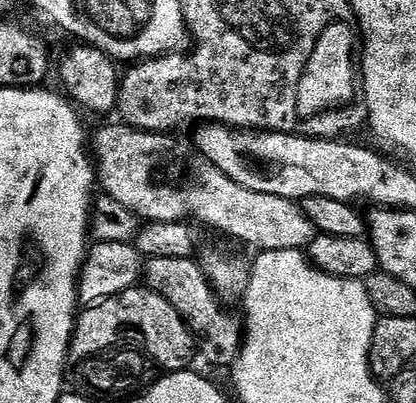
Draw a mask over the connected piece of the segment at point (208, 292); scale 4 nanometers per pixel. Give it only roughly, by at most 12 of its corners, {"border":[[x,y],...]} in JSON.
{"border":[[150,258],[146,286],[180,313],[201,357],[228,368],[239,319],[194,258]]}

